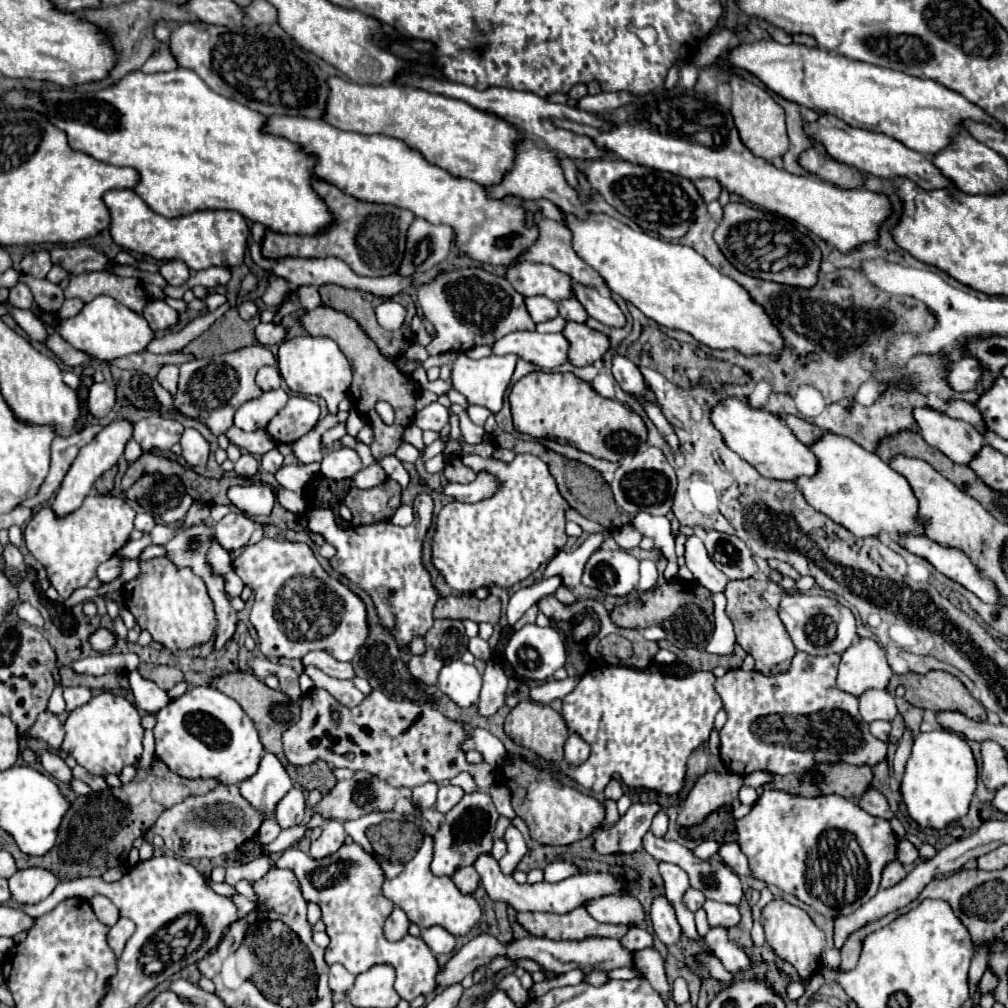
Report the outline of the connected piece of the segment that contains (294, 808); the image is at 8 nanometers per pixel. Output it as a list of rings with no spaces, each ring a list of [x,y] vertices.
[[[294,787],[286,793],[286,797],[278,803],[276,807],[276,821],[282,829],[288,829],[288,827],[296,827],[302,823],[304,819],[304,811],[306,811],[306,797],[304,797],[304,791]]]

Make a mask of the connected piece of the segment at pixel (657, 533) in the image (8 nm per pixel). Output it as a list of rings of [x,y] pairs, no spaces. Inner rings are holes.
[[[638,513],[632,525],[646,537],[654,539],[654,547],[662,549],[668,559],[668,567],[664,569],[666,581],[674,581],[678,577],[678,563],[674,555],[674,537],[670,535],[670,521],[666,517],[654,517],[650,513]]]

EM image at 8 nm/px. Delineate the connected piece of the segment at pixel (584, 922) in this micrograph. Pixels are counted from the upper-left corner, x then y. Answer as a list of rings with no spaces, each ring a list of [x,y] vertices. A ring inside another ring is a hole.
[[[586,909],[574,913],[516,913],[516,921],[530,933],[548,939],[586,939],[586,937],[616,937],[622,939],[628,931],[626,925],[602,925],[590,917]]]

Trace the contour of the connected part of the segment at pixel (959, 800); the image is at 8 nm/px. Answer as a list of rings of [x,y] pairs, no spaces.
[[[942,729],[942,731],[932,731],[932,733],[918,733],[914,737],[912,755],[906,763],[906,771],[904,771],[904,777],[900,783],[900,793],[906,803],[908,815],[920,827],[946,829],[952,821],[958,821],[960,817],[964,817],[968,813],[968,805],[974,795],[974,789],[976,789],[976,761],[974,761],[974,755],[972,755],[968,743],[960,735]]]

